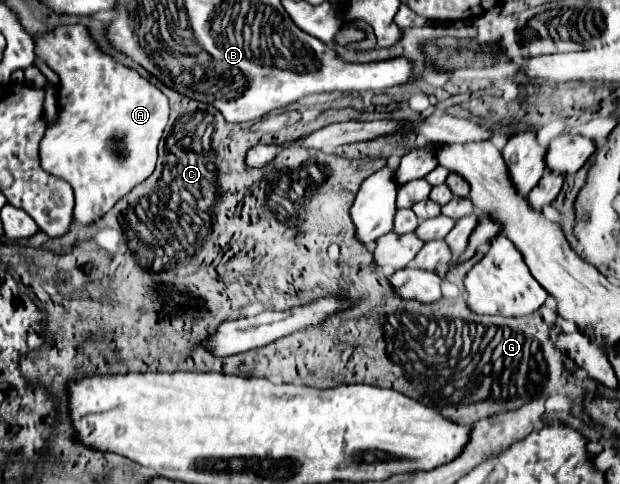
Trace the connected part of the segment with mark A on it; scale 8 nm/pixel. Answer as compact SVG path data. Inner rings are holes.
M82 24L56 26L50 32L34 36L34 54L46 62L60 78L58 82L58 118L46 128L40 142L40 164L52 176L68 182L74 190L74 216L82 224L90 224L106 214L116 200L128 194L136 184L144 182L156 166L158 142L168 122L168 98L148 78L104 54L90 30Z

